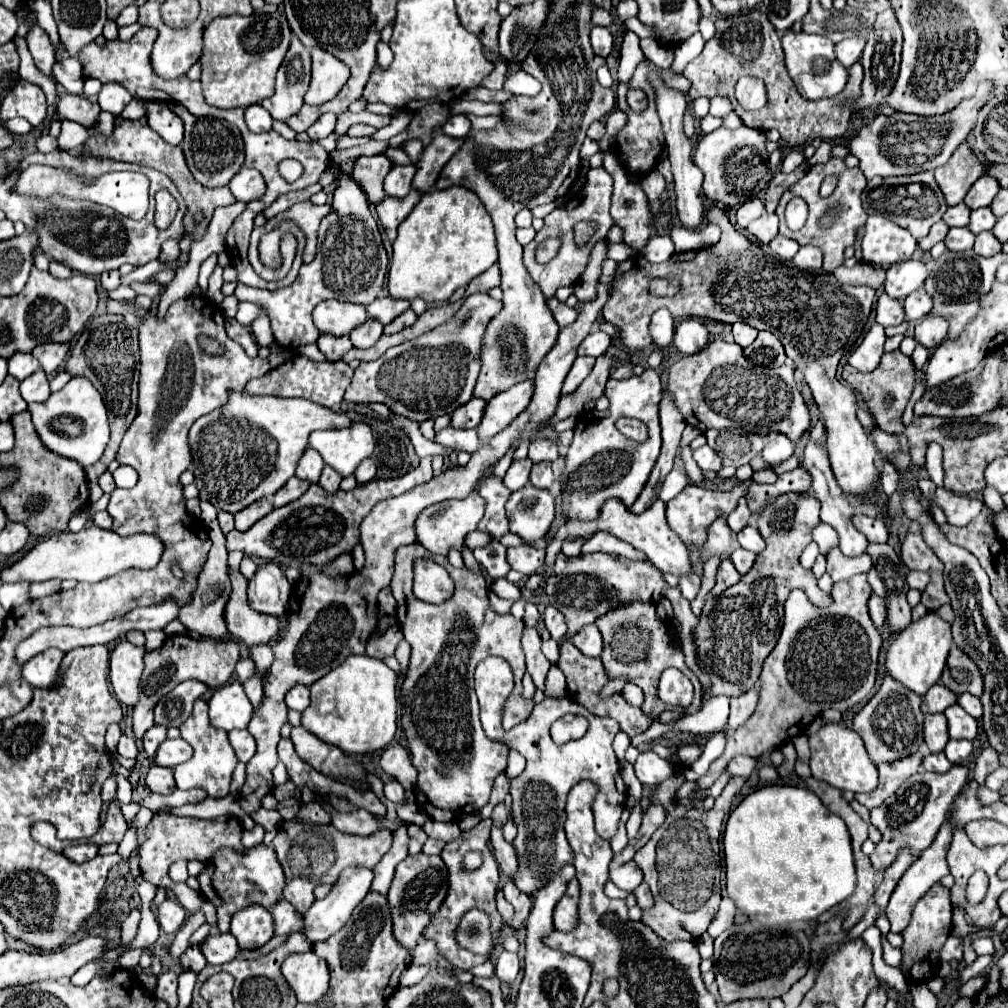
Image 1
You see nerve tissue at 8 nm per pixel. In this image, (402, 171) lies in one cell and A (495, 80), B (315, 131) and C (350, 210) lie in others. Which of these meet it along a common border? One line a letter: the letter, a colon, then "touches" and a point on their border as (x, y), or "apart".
A: apart
B: apart
C: apart

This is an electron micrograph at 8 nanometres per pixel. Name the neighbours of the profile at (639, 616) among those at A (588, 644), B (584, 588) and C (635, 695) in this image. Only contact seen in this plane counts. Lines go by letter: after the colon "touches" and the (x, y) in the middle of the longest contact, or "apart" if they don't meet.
A: touches (601, 637)
B: touches (624, 602)
C: touches (639, 688)

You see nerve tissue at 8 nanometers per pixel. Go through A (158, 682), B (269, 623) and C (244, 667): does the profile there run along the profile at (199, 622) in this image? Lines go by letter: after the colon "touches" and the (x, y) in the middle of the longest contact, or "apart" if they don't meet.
A: touches (210, 637)
B: touches (227, 601)
C: apart

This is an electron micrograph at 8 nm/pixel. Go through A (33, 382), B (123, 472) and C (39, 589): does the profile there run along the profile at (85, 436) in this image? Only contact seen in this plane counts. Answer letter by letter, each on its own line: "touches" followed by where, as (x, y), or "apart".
A: touches (40, 401)
B: apart
C: apart

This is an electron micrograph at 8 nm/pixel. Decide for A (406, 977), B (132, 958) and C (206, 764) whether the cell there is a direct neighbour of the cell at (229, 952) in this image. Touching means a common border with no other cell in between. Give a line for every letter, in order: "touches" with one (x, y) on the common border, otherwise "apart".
A: apart
B: apart
C: apart

